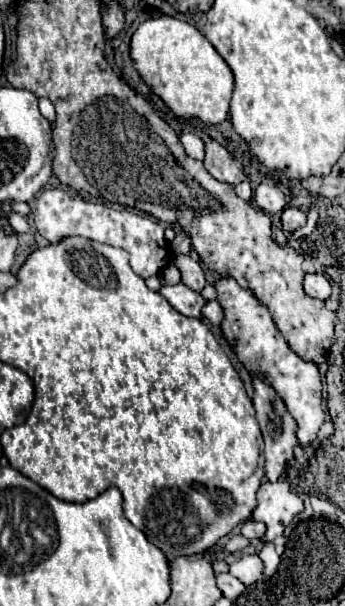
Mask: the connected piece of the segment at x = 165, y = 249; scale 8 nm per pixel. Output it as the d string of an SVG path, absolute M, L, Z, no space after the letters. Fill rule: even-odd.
M49 188L37 194L33 214L35 214L37 232L53 244L61 242L67 236L83 236L101 244L119 246L127 250L131 256L131 268L141 278L157 276L171 260L171 250L163 236L163 230L165 230L163 224L155 222L147 214L133 214L123 208L115 210L103 204L85 202L79 196L69 196L67 192L55 190L55 188Z

